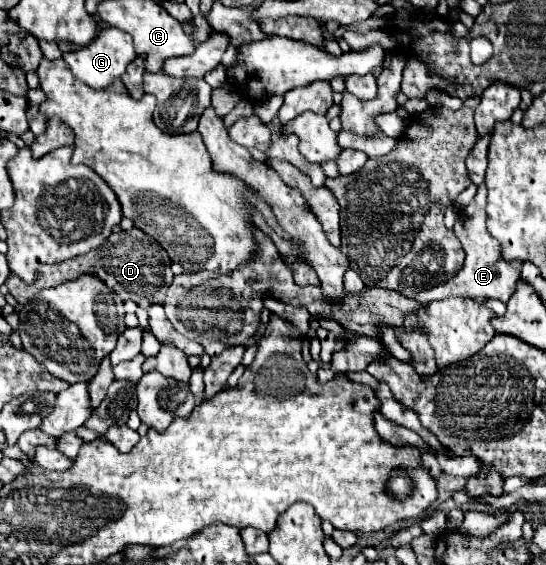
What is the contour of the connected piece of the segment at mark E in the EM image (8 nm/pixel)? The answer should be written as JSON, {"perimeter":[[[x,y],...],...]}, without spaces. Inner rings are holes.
{"perimeter":[[[479,185],[479,191],[475,195],[475,199],[459,211],[459,217],[455,221],[453,231],[459,237],[459,241],[463,245],[463,251],[467,255],[461,271],[457,275],[453,275],[447,283],[431,287],[427,291],[421,291],[417,295],[417,301],[421,299],[421,303],[431,303],[431,301],[439,301],[439,299],[445,299],[445,297],[471,297],[471,299],[487,297],[487,299],[499,299],[503,303],[509,301],[509,297],[515,291],[513,289],[513,269],[517,269],[517,273],[519,273],[517,281],[519,281],[521,279],[521,261],[507,263],[501,257],[499,243],[487,233],[487,227],[485,227],[485,219],[487,219],[485,203],[487,203],[487,189],[485,189],[485,185]]]}

